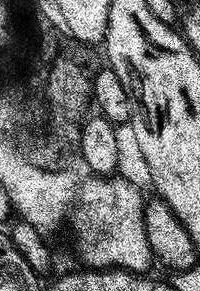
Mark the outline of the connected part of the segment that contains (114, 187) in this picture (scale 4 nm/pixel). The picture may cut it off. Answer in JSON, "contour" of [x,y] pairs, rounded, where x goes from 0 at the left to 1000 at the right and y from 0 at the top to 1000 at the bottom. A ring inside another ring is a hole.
{"contour":[[[595,598],[480,601],[445,612],[395,660],[375,732],[355,742],[355,784],[375,794],[375,852],[460,924],[620,921],[700,942],[765,907],[745,818],[730,814],[720,756],[725,677]]]}

